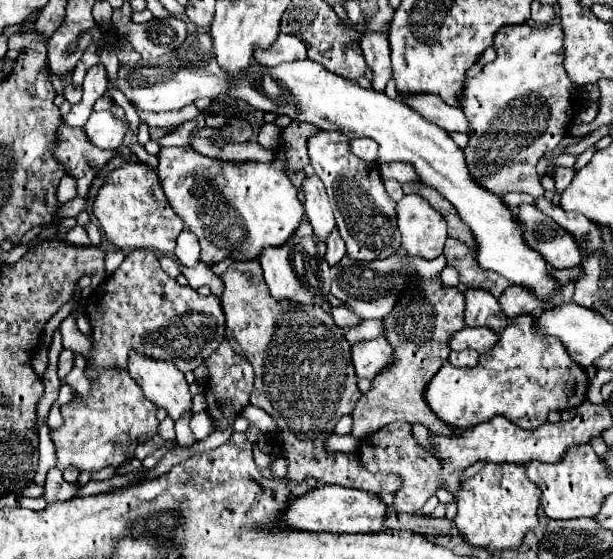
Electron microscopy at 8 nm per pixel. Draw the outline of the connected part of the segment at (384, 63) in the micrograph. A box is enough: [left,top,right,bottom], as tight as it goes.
[362,31,392,91]

